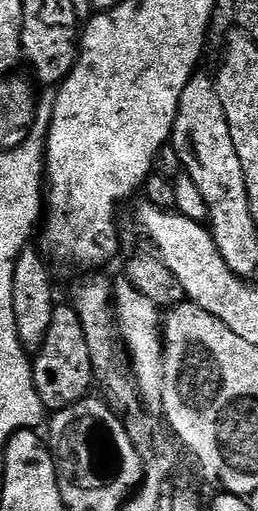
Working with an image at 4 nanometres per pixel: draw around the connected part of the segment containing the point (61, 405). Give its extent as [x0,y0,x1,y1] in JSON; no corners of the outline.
[32,305,94,413]

